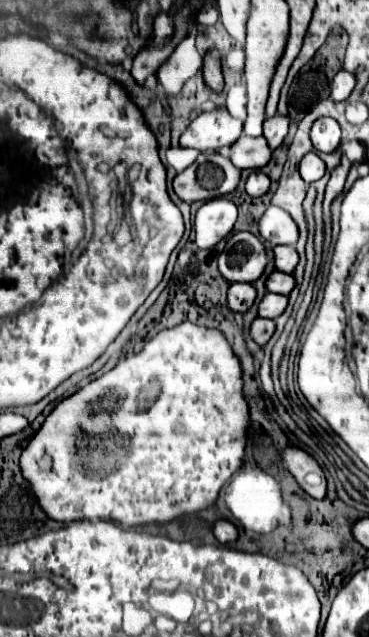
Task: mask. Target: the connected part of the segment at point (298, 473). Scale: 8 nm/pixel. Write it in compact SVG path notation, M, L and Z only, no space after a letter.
M288 445L282 451L284 469L296 479L296 483L314 499L322 499L326 495L326 479L320 465L302 449Z

